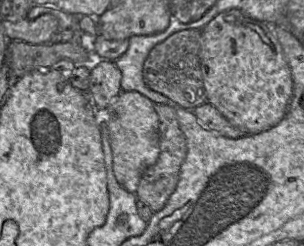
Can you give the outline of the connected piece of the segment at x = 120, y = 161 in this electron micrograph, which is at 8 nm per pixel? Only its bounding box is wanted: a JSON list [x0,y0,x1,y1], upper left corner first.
[102,91,160,193]

